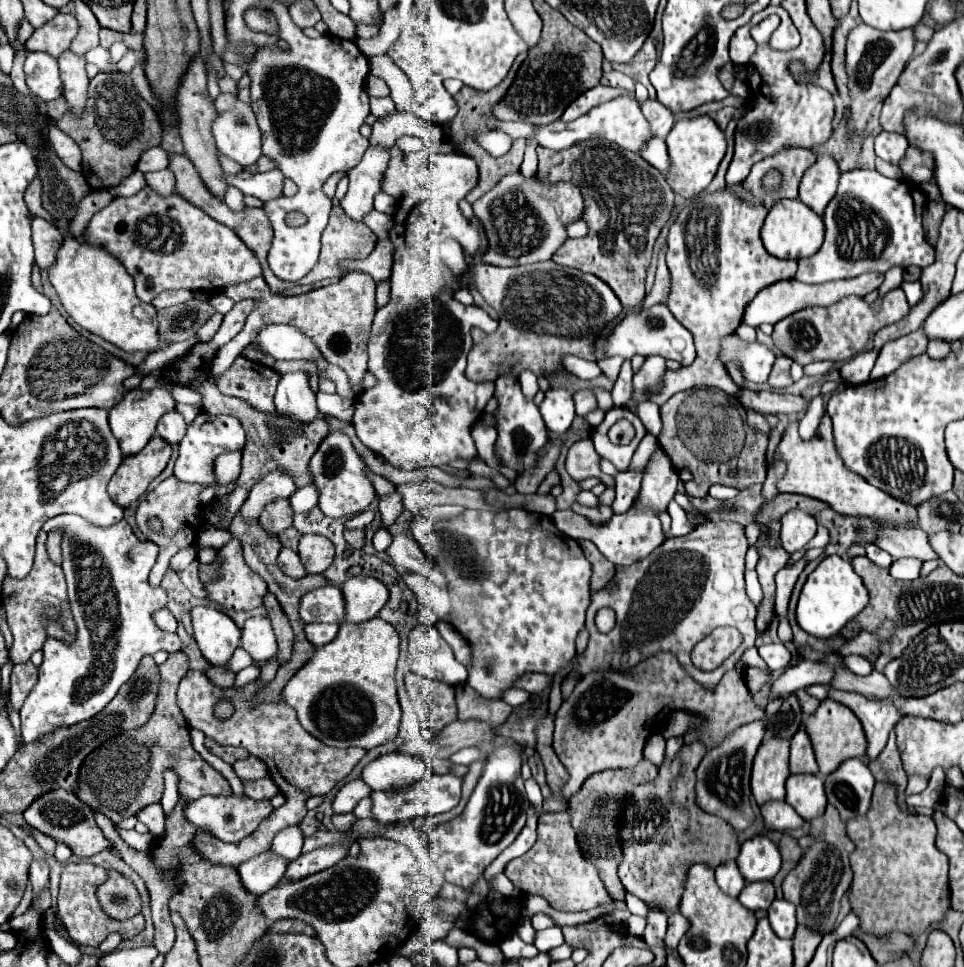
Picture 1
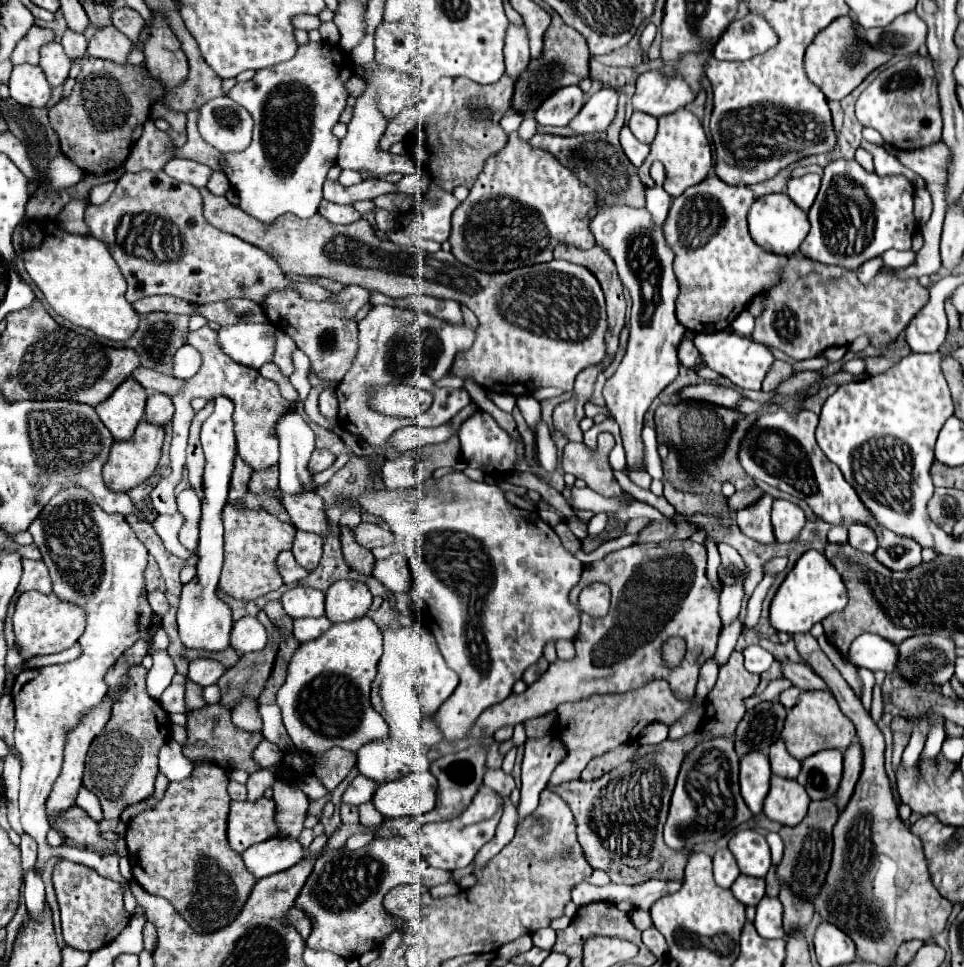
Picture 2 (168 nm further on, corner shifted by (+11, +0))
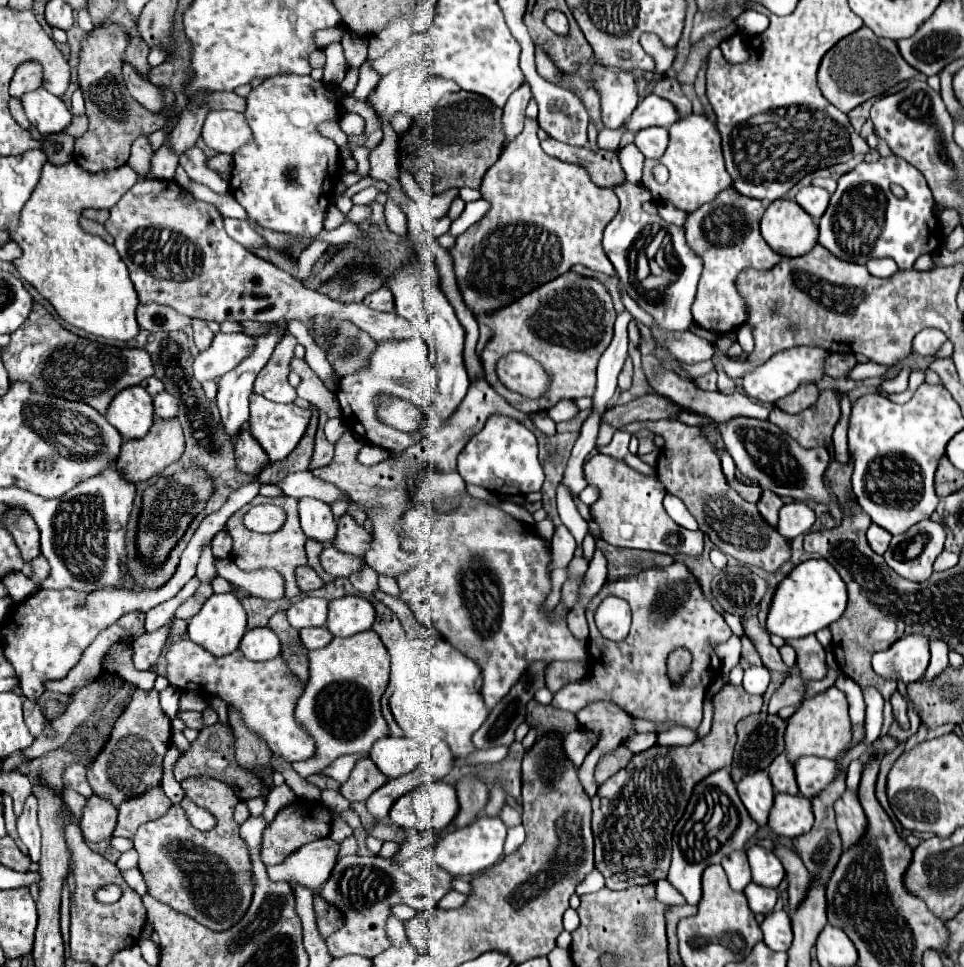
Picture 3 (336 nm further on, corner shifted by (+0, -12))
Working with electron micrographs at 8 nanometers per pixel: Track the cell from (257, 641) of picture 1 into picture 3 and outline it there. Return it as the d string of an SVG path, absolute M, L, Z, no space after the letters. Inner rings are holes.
M254 628L244 634L244 638L240 642L240 650L244 652L246 658L264 662L264 660L272 660L280 654L280 642L278 642L278 636L274 630Z

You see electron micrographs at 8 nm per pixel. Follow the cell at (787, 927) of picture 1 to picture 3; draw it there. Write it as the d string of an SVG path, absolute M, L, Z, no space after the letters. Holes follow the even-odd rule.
M770 912L766 920L762 922L762 932L764 932L764 944L770 950L788 950L792 944L792 926L790 926L790 916L782 912Z

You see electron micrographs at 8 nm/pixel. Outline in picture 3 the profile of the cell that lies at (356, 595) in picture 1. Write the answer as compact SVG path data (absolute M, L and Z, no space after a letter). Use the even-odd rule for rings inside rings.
M344 596L328 606L326 628L334 636L352 636L370 630L374 622L374 606L362 596Z

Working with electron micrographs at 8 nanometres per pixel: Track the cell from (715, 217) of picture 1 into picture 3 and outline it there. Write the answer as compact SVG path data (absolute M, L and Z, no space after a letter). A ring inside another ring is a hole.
M732 188L722 190L712 202L688 214L684 230L688 246L702 258L704 270L698 284L698 294L692 304L694 324L714 334L728 334L742 326L748 316L746 300L738 292L738 276L746 268L770 270L780 264L782 256L776 254L760 236L758 224L764 214L764 206L756 198L738 194Z

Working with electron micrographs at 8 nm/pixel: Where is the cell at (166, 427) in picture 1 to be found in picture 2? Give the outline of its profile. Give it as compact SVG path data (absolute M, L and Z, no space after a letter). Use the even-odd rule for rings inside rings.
M161 392L149 394L147 406L145 406L145 420L151 424L165 426L171 418L173 418L171 398L167 394L161 394Z

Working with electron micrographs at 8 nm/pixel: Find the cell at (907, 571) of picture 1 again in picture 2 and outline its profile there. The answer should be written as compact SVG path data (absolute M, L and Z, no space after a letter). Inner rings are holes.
M883 530L879 538L879 546L875 550L875 558L891 570L905 572L921 562L921 546L905 536L897 536L891 530Z

